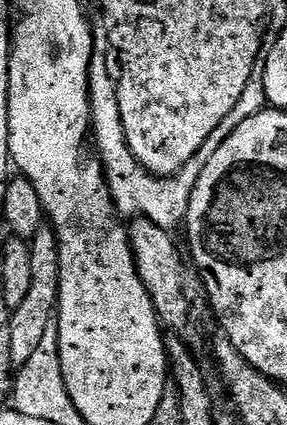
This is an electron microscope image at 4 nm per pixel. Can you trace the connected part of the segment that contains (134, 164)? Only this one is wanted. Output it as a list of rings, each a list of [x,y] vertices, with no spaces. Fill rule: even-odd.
[[[255,76],[250,80],[244,94],[241,95],[240,102],[236,104],[228,118],[209,135],[204,146],[175,176],[156,177],[151,175],[127,146],[126,131],[123,129],[122,120],[114,120],[112,124],[108,122],[108,126],[104,126],[106,136],[94,136],[94,142],[100,152],[98,154],[100,163],[110,193],[113,194],[115,209],[118,214],[125,216],[125,214],[138,211],[139,215],[156,222],[161,228],[174,230],[176,226],[181,227],[185,221],[196,182],[199,181],[199,176],[203,173],[208,160],[212,158],[213,154],[216,154],[216,150],[232,135],[237,126],[244,122],[245,118],[255,116],[256,113],[263,111],[267,102],[263,80],[260,76]]]

